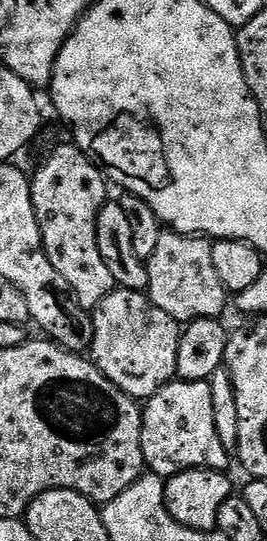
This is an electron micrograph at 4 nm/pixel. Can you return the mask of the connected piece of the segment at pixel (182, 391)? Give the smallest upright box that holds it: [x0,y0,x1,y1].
[142,380,231,480]

